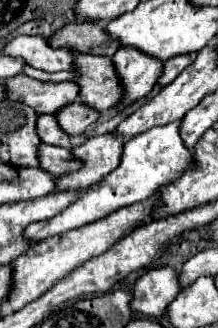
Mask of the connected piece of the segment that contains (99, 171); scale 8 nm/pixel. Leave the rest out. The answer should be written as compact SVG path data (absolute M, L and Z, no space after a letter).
M102 134L88 138L80 146L74 146L70 152L74 160L82 162L82 168L68 172L64 176L54 178L56 190L54 192L72 192L72 190L84 190L106 174L110 174L112 168L120 164L120 150L124 146L124 138L114 134Z

